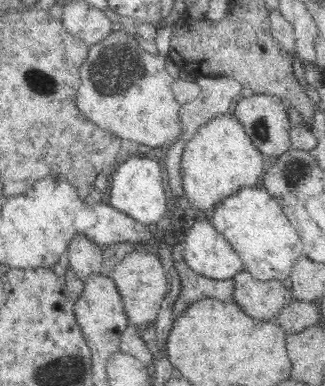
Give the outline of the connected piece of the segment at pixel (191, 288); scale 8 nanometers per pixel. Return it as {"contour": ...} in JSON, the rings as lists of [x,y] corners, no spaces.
{"contour":[[[176,261],[174,264],[176,271],[181,278],[181,293],[173,306],[172,316],[178,318],[182,312],[186,311],[193,303],[212,297],[224,301],[224,296],[217,296],[219,284],[224,284],[224,280],[217,281],[198,274],[184,261]]]}

